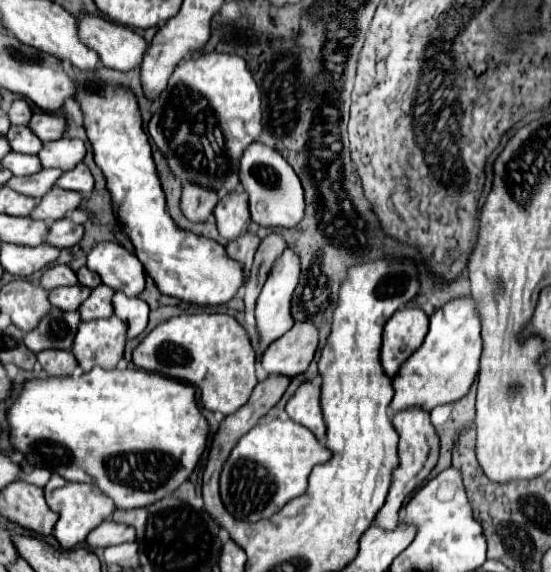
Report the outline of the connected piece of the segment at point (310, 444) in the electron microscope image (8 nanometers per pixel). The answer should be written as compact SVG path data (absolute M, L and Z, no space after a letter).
M273 420L267 426L255 426L237 442L223 466L221 500L237 520L259 522L271 518L289 500L303 496L313 466L325 464L327 460L331 460L331 450L293 420Z

